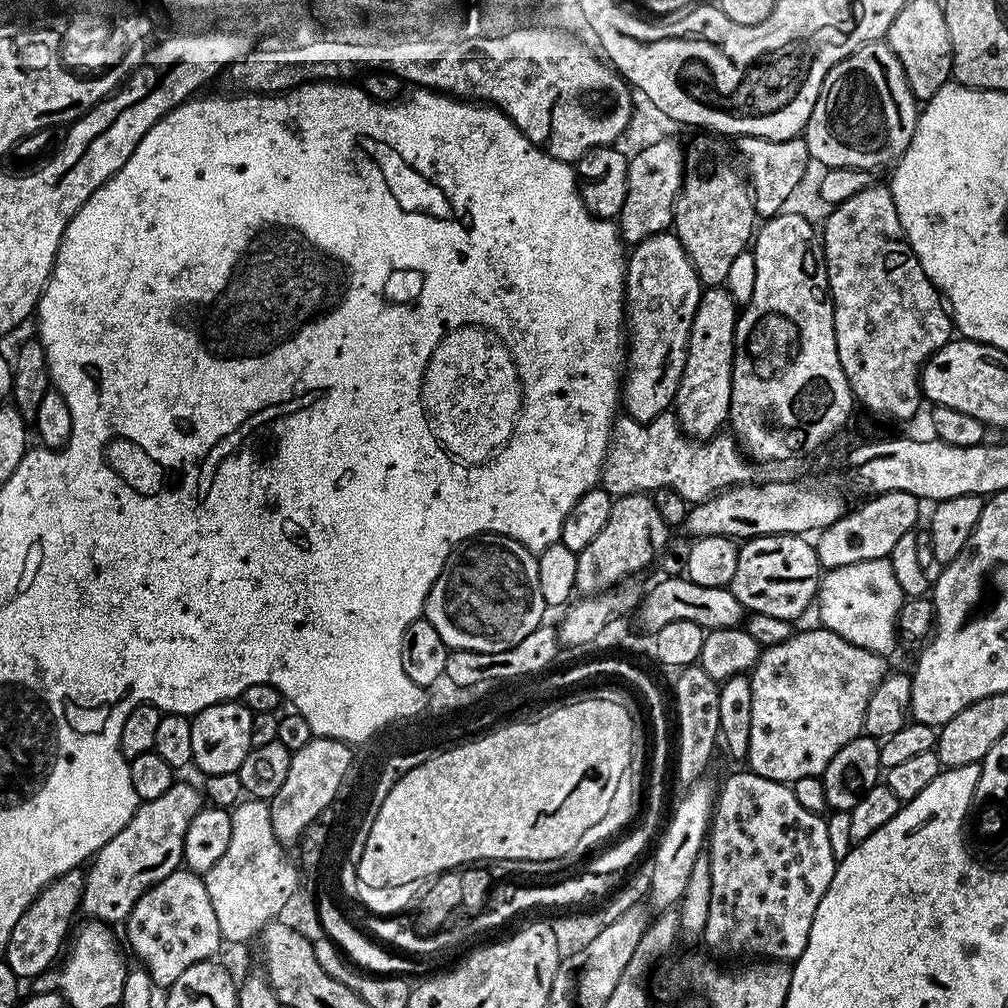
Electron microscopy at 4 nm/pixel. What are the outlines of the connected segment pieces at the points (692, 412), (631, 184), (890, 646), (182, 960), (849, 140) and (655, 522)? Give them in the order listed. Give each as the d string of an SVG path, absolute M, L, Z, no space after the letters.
M708 286L701 291L698 310L688 334L688 353L674 401L674 415L686 436L710 440L729 419L732 393L732 357L736 338L738 305L727 287Z
M662 138L631 155L628 162L627 191L620 208L618 227L625 245L635 246L647 236L657 236L671 225L673 206L683 180L683 147L679 139Z
M891 559L867 560L830 568L820 578L819 623L846 638L846 642L888 658L898 645L896 619L905 599L904 591L898 586L898 578L894 578Z
M187 870L172 872L162 882L150 886L134 902L126 921L128 944L137 956L139 967L150 974L153 985L166 990L184 971L203 960L211 960L222 946L217 915L203 879Z
M873 42L855 48L849 56L842 58L834 67L827 69L824 79L820 81L820 92L812 107L808 124L802 133L802 139L808 146L808 155L813 161L829 168L863 168L875 169L875 164L888 164L899 160L912 141L916 130L917 113L908 112L904 100L896 101L896 92L900 96L909 95L908 83L904 78L898 58L890 50L887 42Z
M637 494L613 499L606 526L602 526L602 530L594 538L594 542L586 546L586 550L576 553L576 592L585 596L595 596L635 577L635 572L642 571L652 559L655 561L664 552L669 539L670 527L663 520L651 495Z

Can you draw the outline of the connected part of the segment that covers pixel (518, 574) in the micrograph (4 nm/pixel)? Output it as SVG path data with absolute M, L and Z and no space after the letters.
M485 532L463 540L450 554L424 603L423 615L450 650L501 652L541 627L544 612L534 553L514 538Z

